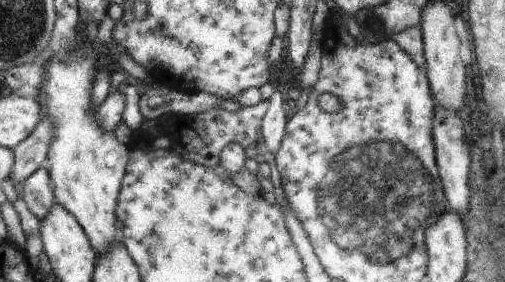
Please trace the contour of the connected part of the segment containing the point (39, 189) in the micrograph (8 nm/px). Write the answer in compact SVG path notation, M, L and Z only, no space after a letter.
M39 168L24 179L19 198L25 201L29 211L41 221L56 199L49 172L45 168Z

